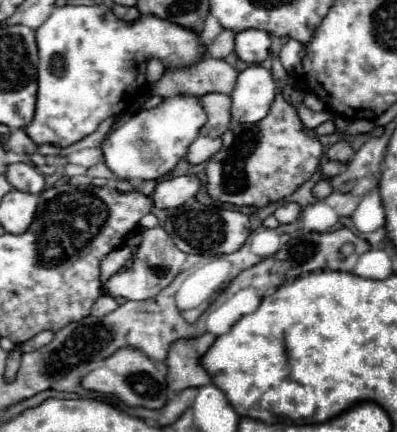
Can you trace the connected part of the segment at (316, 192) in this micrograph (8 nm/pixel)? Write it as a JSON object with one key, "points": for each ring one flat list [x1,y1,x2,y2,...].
{"points":[[319,180,315,186,313,186,313,196,317,198,317,200,323,200,323,198,327,198,329,194,333,192,333,186,329,184,329,180]]}

